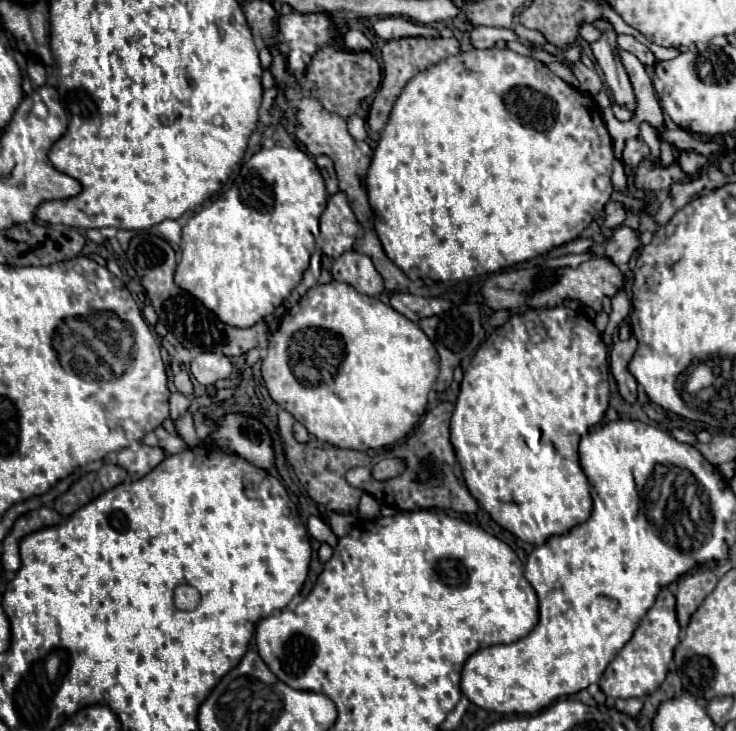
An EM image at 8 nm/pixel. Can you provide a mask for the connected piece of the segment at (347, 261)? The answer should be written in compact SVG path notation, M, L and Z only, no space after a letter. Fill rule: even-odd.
M346 251L332 265L332 277L342 283L350 283L358 293L380 295L384 291L382 277L378 275L372 259L358 251Z

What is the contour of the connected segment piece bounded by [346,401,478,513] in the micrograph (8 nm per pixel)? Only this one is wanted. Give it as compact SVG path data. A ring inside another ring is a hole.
M444 401L438 407L430 409L424 415L420 427L408 435L404 443L396 447L396 457L406 463L404 473L390 481L376 481L370 475L368 467L354 467L346 473L346 481L352 487L358 487L370 493L382 505L396 505L400 511L416 511L416 509L444 509L456 513L476 513L478 501L468 493L466 483L462 479L460 465L454 455L454 447L450 443L450 417L454 405Z

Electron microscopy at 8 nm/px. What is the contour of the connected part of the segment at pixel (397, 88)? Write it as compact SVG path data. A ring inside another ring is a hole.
M410 37L410 39L398 39L398 41L388 41L384 47L382 47L382 61L384 61L384 77L382 77L382 83L380 83L380 89L376 93L376 99L370 107L370 113L368 113L368 127L370 131L382 131L382 127L386 125L388 117L390 117L390 111L400 95L400 91L404 89L404 85L418 73L418 71L424 71L432 65L436 65L438 61L446 59L446 57L452 57L452 55L458 55L460 53L460 45L454 37L450 39L442 39L442 37L432 37L432 39L424 39L424 37ZM386 47L396 47L394 49L394 57L396 59L390 59L386 57Z

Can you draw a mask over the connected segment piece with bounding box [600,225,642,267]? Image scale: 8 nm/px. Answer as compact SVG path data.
M622 225L622 227L614 229L612 237L600 245L600 255L610 257L618 267L624 267L630 261L630 257L634 255L634 251L640 247L642 247L642 243L640 243L636 231Z

